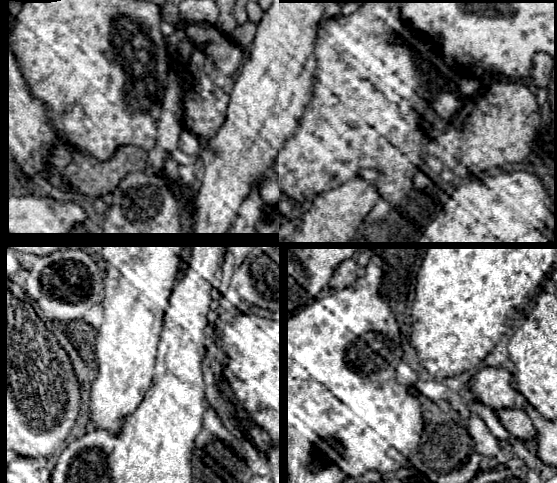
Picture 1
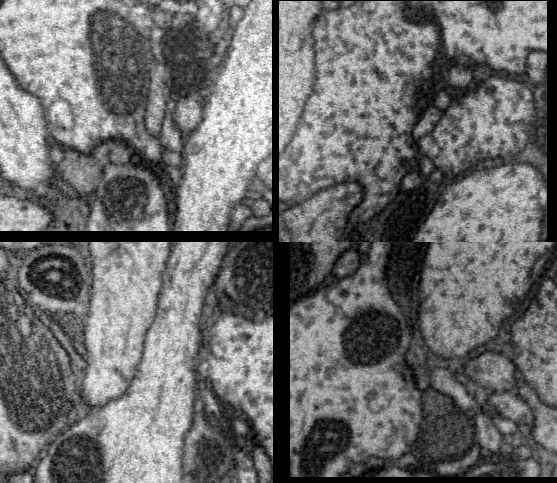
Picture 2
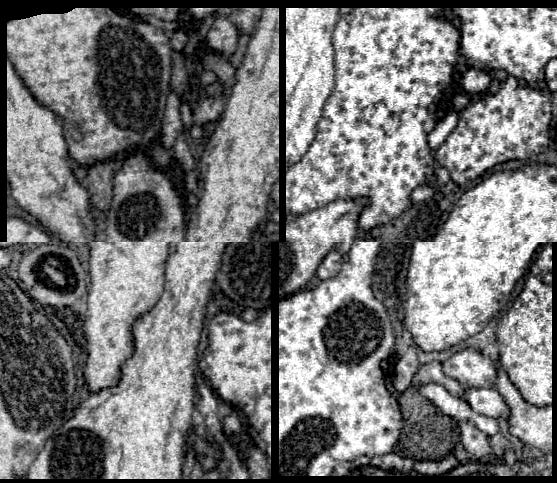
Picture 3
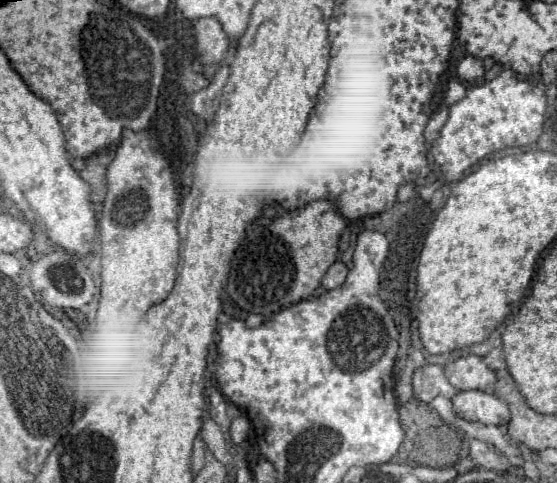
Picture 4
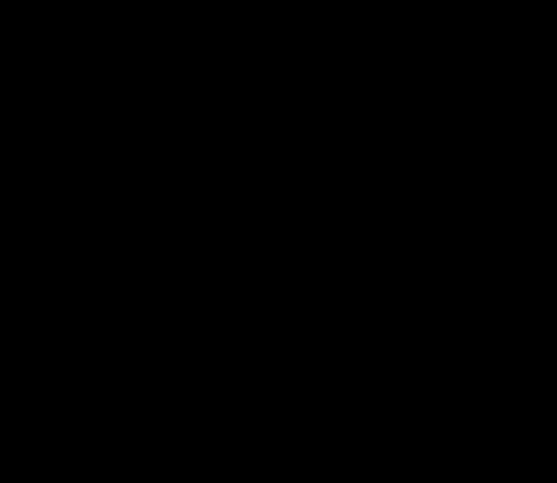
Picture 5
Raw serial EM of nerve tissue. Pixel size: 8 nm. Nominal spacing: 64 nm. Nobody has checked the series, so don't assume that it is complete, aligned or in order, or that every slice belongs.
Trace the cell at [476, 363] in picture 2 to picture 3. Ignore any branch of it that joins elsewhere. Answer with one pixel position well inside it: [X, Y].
[470, 368]

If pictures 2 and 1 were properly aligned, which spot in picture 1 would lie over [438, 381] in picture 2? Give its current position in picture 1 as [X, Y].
[436, 394]

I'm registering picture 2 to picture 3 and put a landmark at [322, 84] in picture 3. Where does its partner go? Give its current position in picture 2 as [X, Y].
[305, 76]

